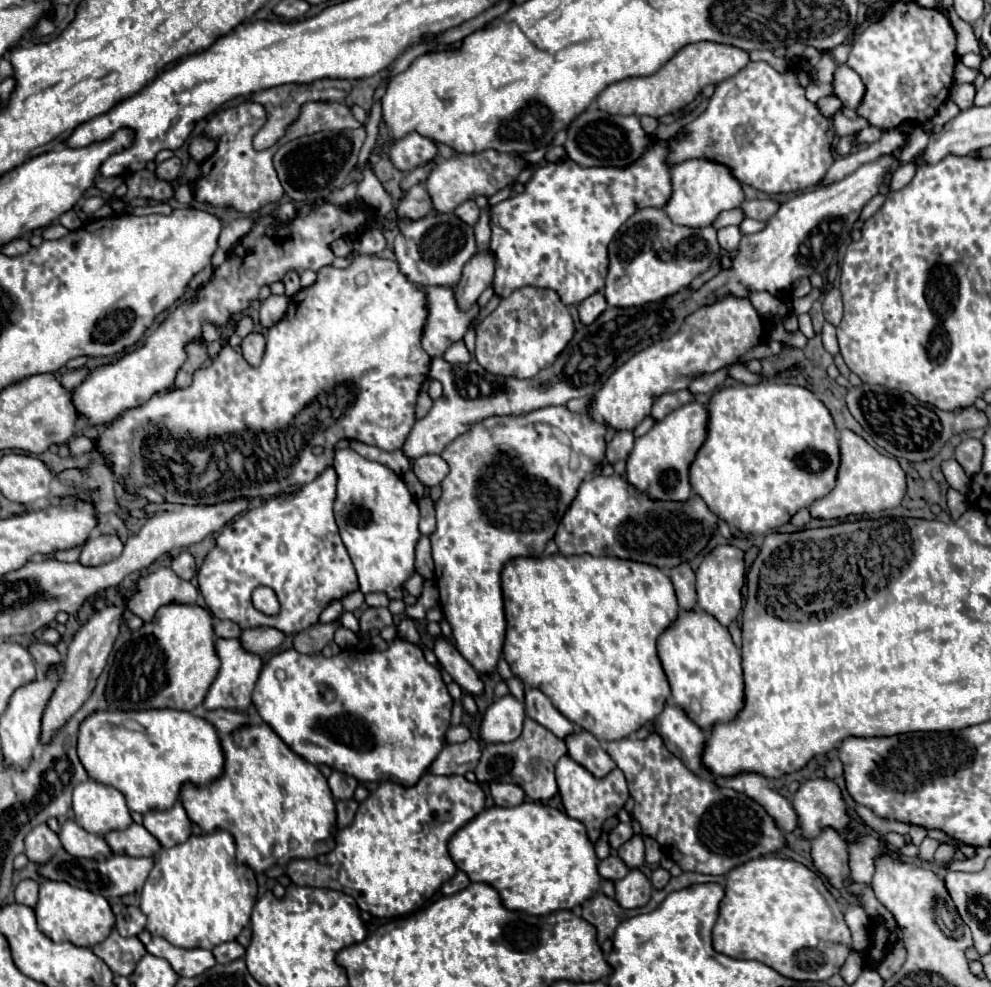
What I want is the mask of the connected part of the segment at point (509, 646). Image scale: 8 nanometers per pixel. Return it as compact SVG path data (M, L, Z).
M548 555L548 557L516 557L510 559L502 569L502 595L504 595L504 613L506 613L506 641L504 641L504 659L508 661L512 673L524 681L526 687L536 687L544 695L550 697L554 707L568 717L572 723L582 727L584 731L592 733L598 741L618 741L634 733L644 723L652 721L664 709L670 697L670 685L666 681L664 669L660 665L656 653L656 639L658 635L672 623L678 615L680 607L676 601L674 585L670 577L648 563L618 559L618 557L594 557L594 555Z

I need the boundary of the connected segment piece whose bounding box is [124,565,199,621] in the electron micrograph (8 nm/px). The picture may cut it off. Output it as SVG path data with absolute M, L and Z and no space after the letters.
M152 567L140 575L140 587L136 595L124 599L124 605L142 621L150 621L160 605L170 601L194 603L199 591L190 583L180 579L170 567Z

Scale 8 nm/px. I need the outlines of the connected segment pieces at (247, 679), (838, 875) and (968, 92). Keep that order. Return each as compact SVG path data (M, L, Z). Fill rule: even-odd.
M216 639L216 651L220 657L220 671L214 679L214 683L208 689L208 695L204 699L204 707L210 709L234 709L234 711L246 711L252 705L252 691L256 685L256 679L260 677L262 671L262 657L252 655L252 651L244 651L240 647L240 639Z
M826 829L816 839L812 839L810 855L818 873L824 875L834 889L848 887L848 845L834 829Z
M966 83L966 85L954 85L952 93L950 93L950 101L956 103L962 111L966 111L968 107L972 107L972 99L974 99L974 85Z

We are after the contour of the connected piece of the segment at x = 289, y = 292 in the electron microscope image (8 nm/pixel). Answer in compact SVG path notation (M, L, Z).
M290 270L283 279L285 295L289 298L295 295L300 289L300 277L294 270Z

